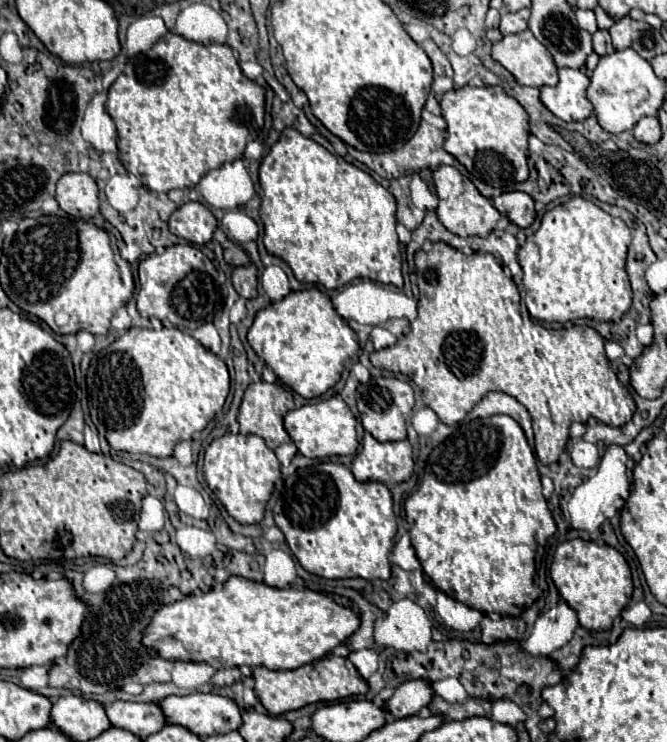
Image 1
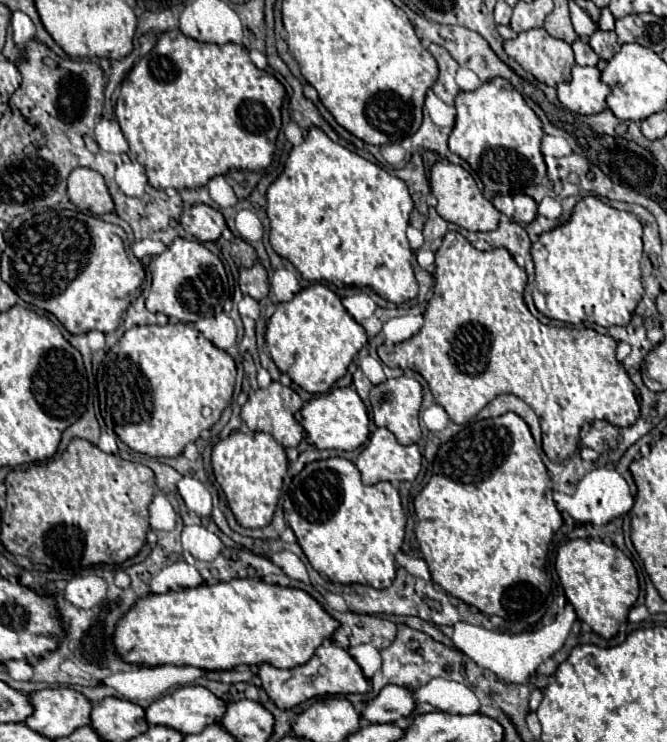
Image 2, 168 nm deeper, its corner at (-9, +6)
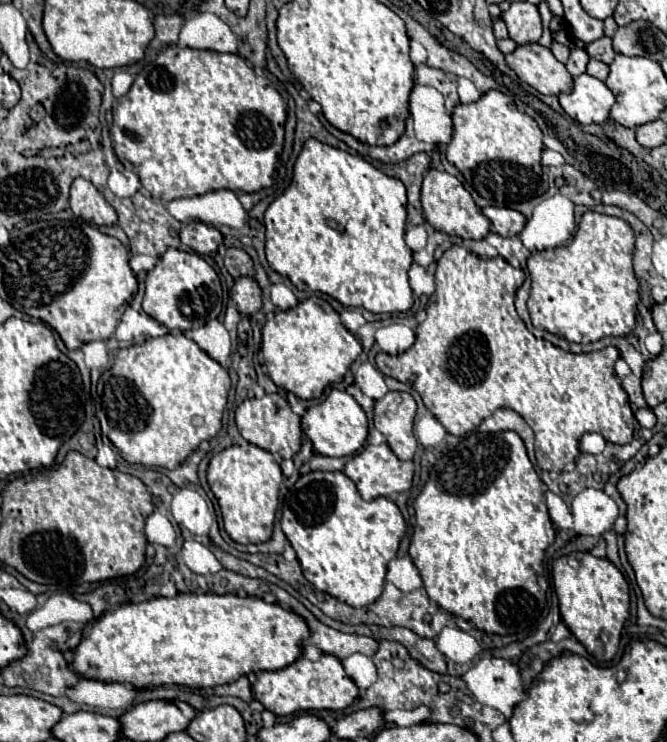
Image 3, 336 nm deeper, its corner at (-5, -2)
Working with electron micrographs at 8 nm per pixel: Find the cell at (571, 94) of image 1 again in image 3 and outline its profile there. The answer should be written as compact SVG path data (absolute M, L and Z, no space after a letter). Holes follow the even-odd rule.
M581 74L575 78L575 90L571 94L559 94L559 102L575 122L603 124L615 104L615 96L605 82L589 74Z

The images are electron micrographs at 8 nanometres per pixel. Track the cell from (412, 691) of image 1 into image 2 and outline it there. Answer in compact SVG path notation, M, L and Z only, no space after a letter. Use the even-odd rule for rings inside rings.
M385 686L379 696L369 702L363 718L373 724L395 722L401 716L411 716L415 706L413 690L403 690L403 686Z

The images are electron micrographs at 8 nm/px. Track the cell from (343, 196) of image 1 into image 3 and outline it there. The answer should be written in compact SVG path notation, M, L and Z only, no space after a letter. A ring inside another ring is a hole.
M309 138L295 162L293 182L265 212L265 252L269 266L277 274L287 276L297 290L323 292L343 306L359 306L375 314L407 312L413 306L413 292L407 278L413 252L405 244L405 204L405 186L399 178L387 176L361 156Z

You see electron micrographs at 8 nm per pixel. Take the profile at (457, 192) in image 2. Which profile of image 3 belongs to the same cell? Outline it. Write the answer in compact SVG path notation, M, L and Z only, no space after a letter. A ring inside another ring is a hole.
M435 168L427 170L421 188L421 206L423 206L425 220L443 234L459 236L463 240L483 240L489 234L491 222L483 216L483 212L473 202L471 194L463 188L463 184L447 172L439 172Z

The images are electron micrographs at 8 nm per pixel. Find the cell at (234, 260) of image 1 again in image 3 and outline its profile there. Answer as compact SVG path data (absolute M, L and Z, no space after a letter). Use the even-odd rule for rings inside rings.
M227 248L225 254L225 268L227 272L237 280L241 276L245 278L253 278L253 260L249 258L249 254L241 248Z

